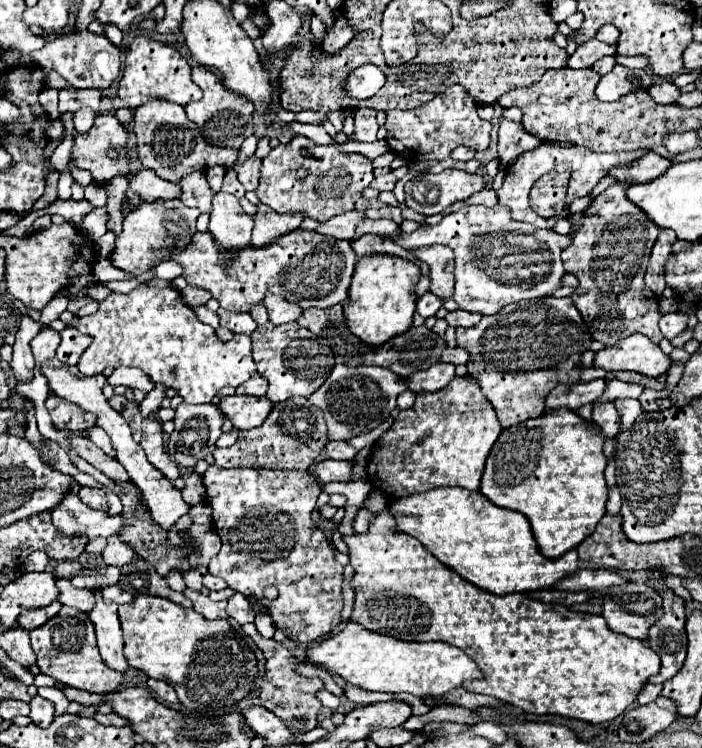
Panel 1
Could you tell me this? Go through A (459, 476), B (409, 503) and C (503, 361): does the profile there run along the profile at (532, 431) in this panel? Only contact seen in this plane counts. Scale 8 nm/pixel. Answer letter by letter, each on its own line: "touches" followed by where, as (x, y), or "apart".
A: touches (487, 457)
B: touches (529, 524)
C: touches (524, 420)

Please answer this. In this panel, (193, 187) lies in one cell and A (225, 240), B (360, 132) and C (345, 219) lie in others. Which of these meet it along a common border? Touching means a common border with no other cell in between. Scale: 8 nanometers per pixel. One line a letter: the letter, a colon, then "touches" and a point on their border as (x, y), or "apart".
A: touches (211, 201)
B: apart
C: apart

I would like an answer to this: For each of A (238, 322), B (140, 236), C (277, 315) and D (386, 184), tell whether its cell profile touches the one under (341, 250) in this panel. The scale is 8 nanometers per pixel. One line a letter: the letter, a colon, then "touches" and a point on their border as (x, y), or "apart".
A: touches (234, 310)
B: touches (179, 247)
C: touches (283, 298)
D: apart

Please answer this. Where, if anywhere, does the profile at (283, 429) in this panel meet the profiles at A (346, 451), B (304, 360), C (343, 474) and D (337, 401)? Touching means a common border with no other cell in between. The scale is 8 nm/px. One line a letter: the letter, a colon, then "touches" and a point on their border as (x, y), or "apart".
A: touches (324, 448)
B: touches (290, 398)
C: touches (315, 462)
D: touches (323, 416)

